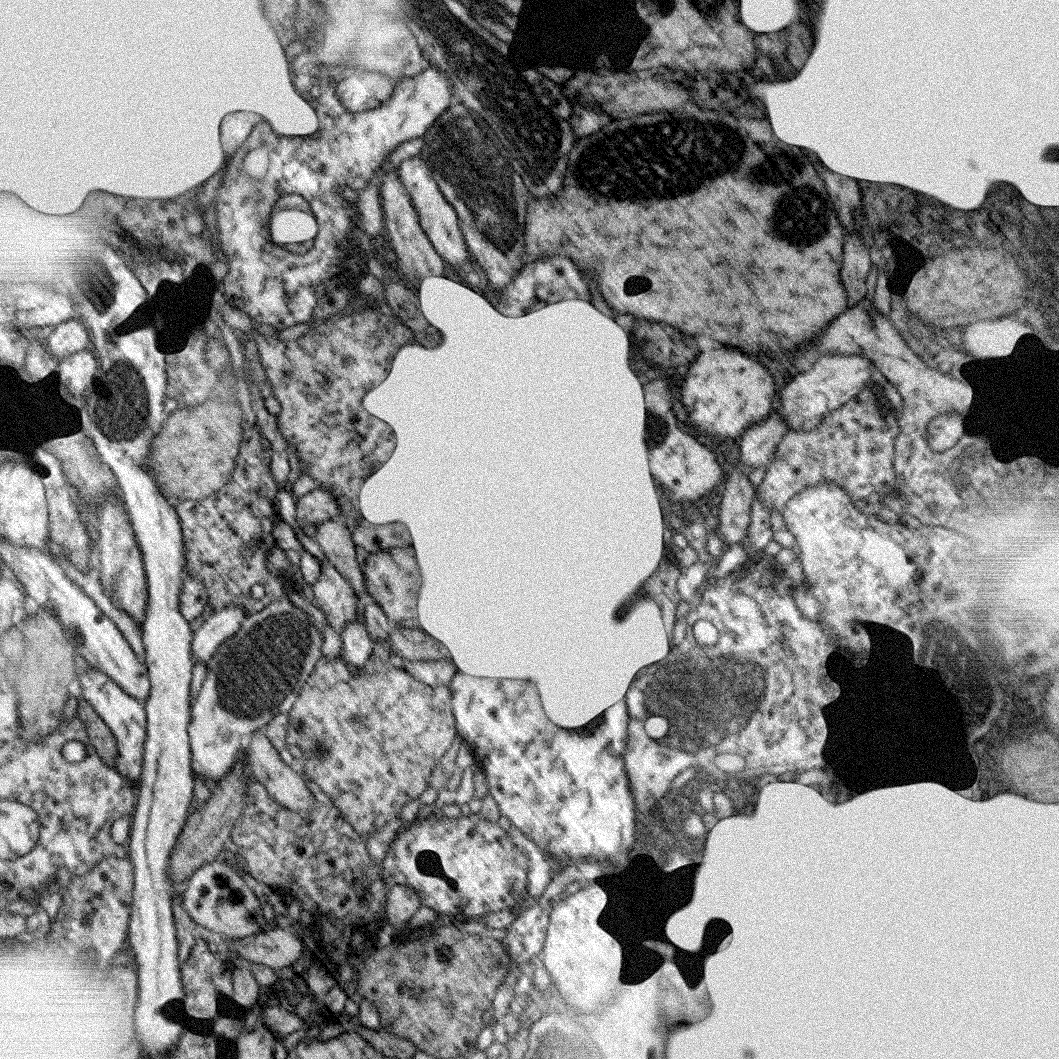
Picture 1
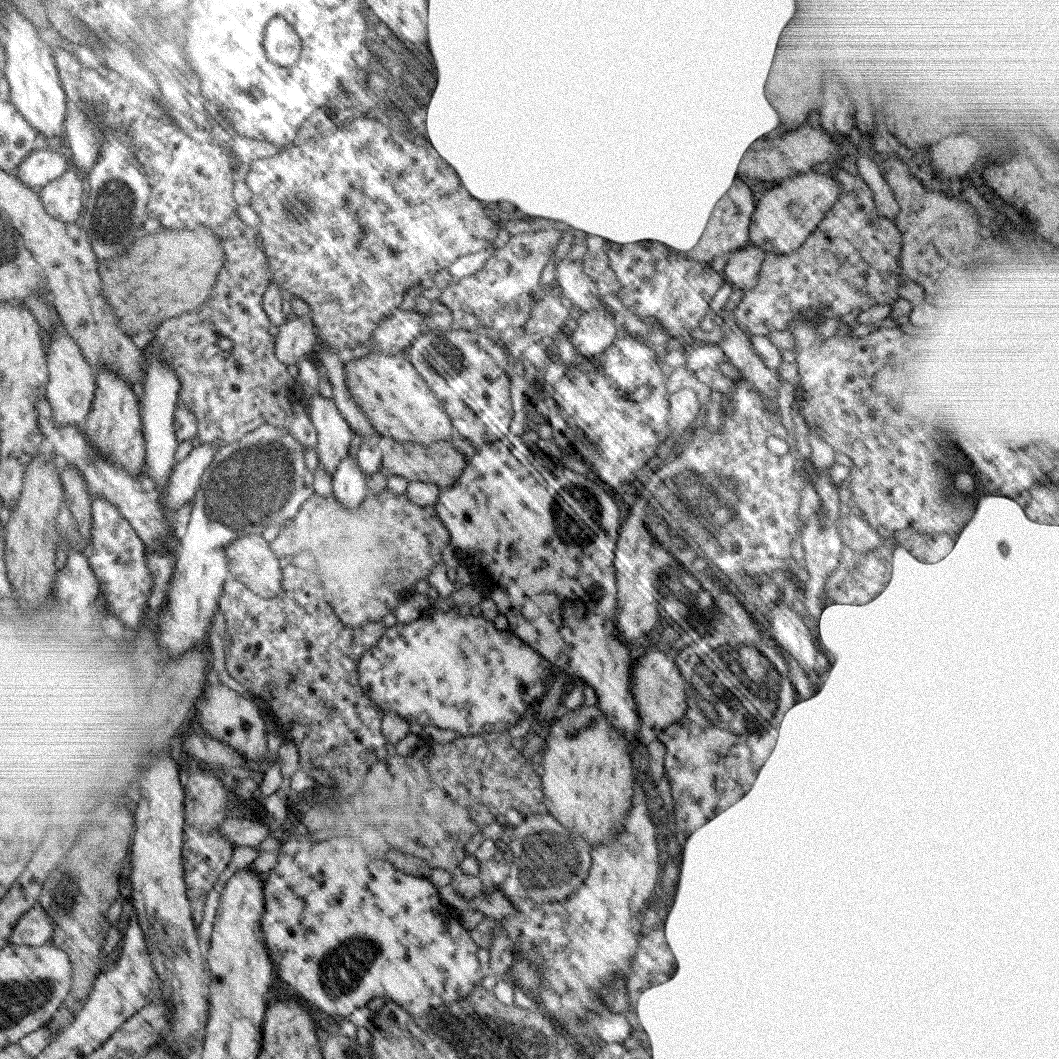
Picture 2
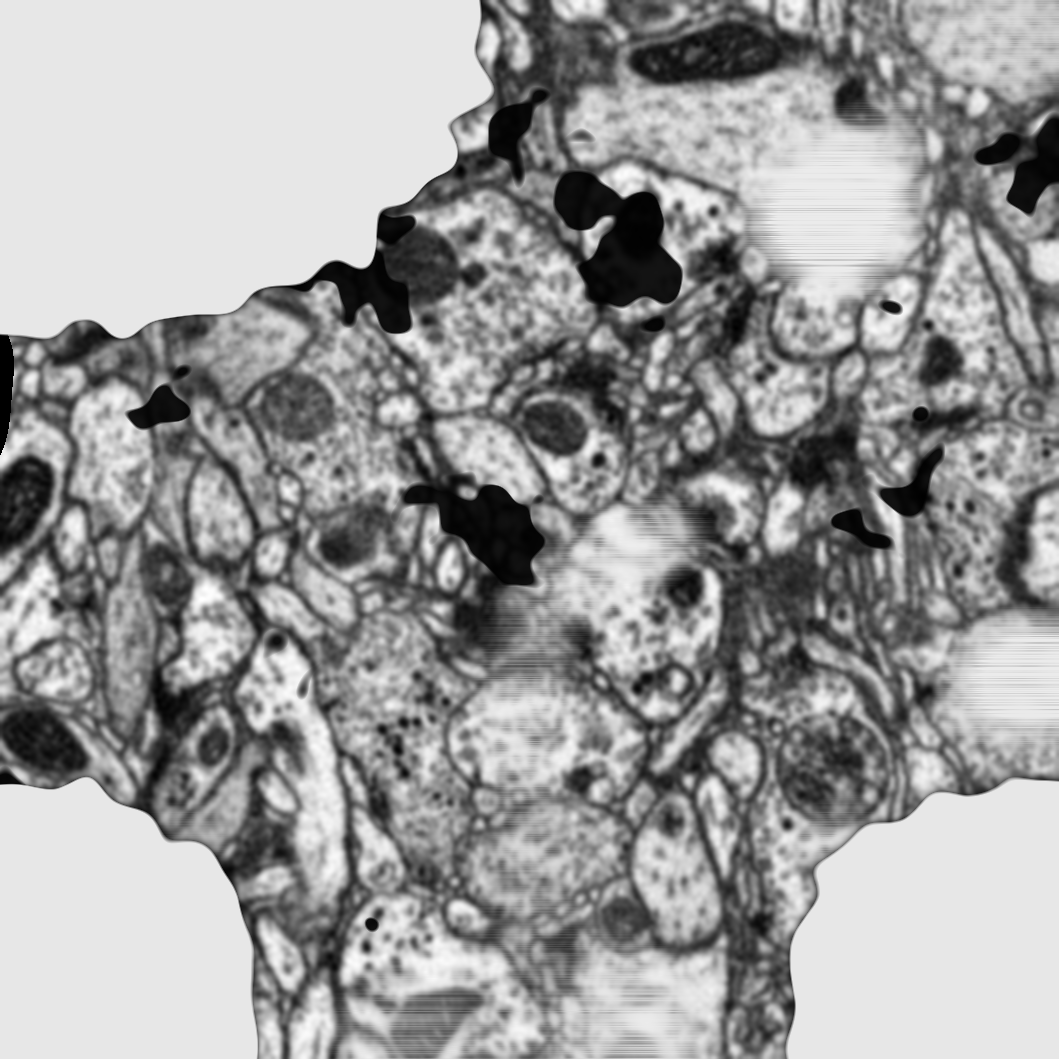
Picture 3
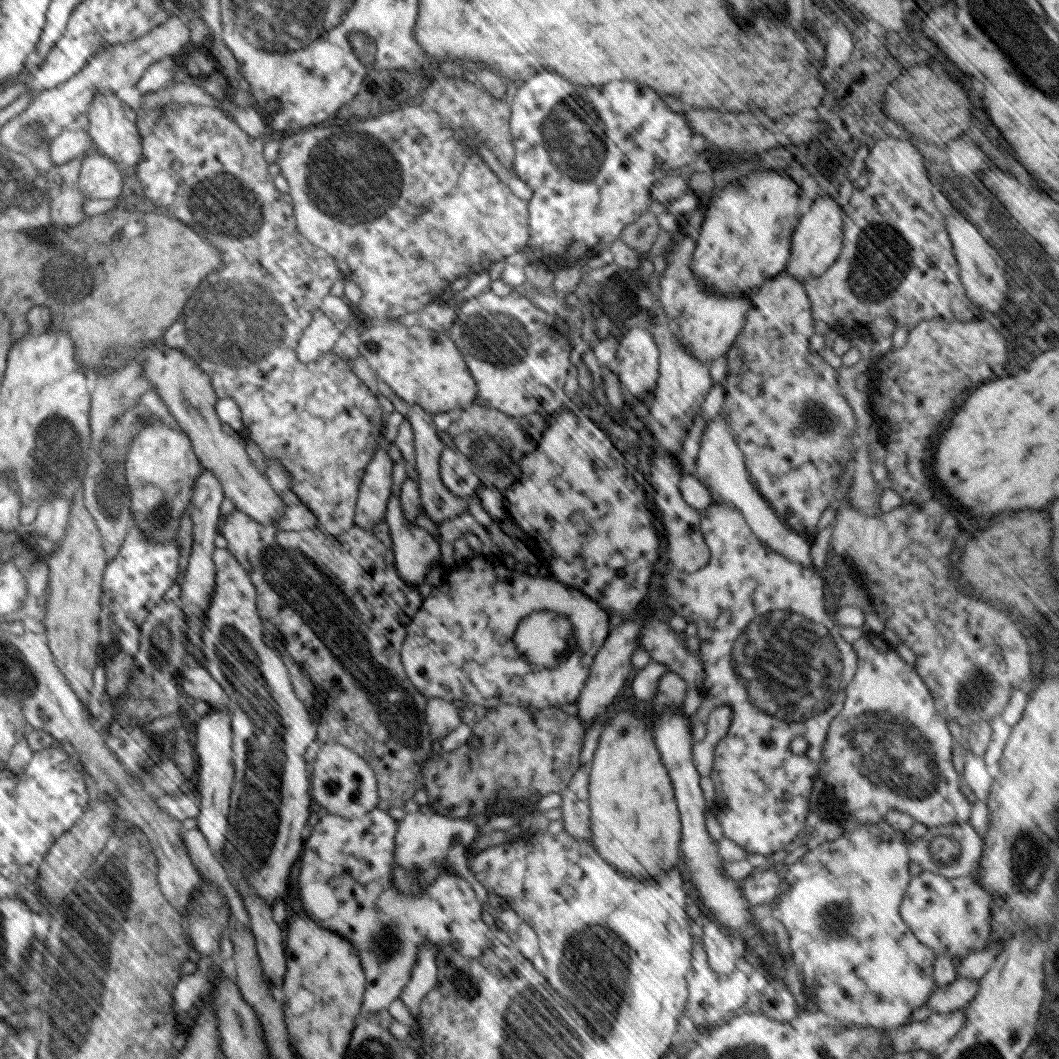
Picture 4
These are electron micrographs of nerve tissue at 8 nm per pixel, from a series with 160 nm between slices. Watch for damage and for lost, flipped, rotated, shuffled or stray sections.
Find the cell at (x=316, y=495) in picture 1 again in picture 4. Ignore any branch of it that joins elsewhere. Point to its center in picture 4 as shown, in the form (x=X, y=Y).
(x=320, y=339)

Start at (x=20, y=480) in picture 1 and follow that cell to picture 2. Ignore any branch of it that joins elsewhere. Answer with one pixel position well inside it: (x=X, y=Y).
(x=8, y=364)

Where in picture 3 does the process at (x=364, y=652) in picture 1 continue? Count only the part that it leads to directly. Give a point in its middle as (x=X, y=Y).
(x=450, y=571)

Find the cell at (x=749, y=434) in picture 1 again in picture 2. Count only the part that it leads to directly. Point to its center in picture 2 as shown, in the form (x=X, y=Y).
(x=742, y=272)

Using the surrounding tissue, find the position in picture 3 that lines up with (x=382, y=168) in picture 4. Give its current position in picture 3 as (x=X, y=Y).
(x=451, y=258)

